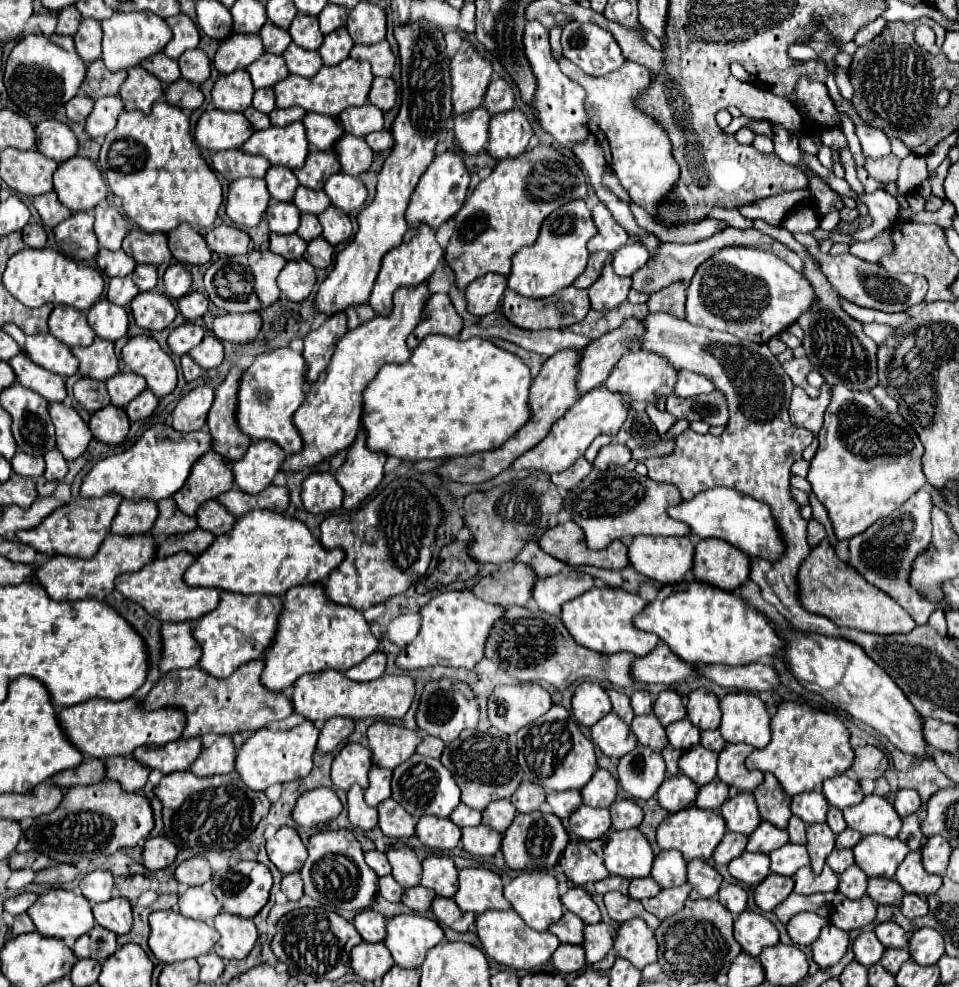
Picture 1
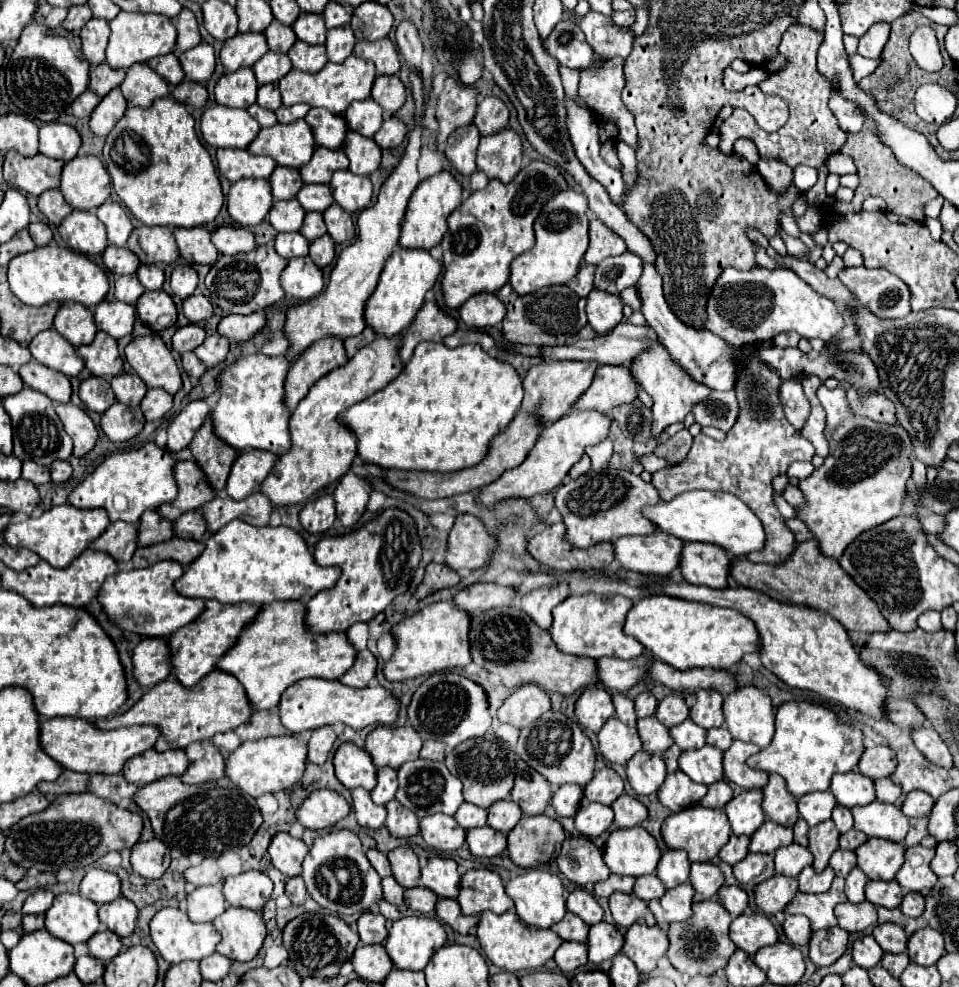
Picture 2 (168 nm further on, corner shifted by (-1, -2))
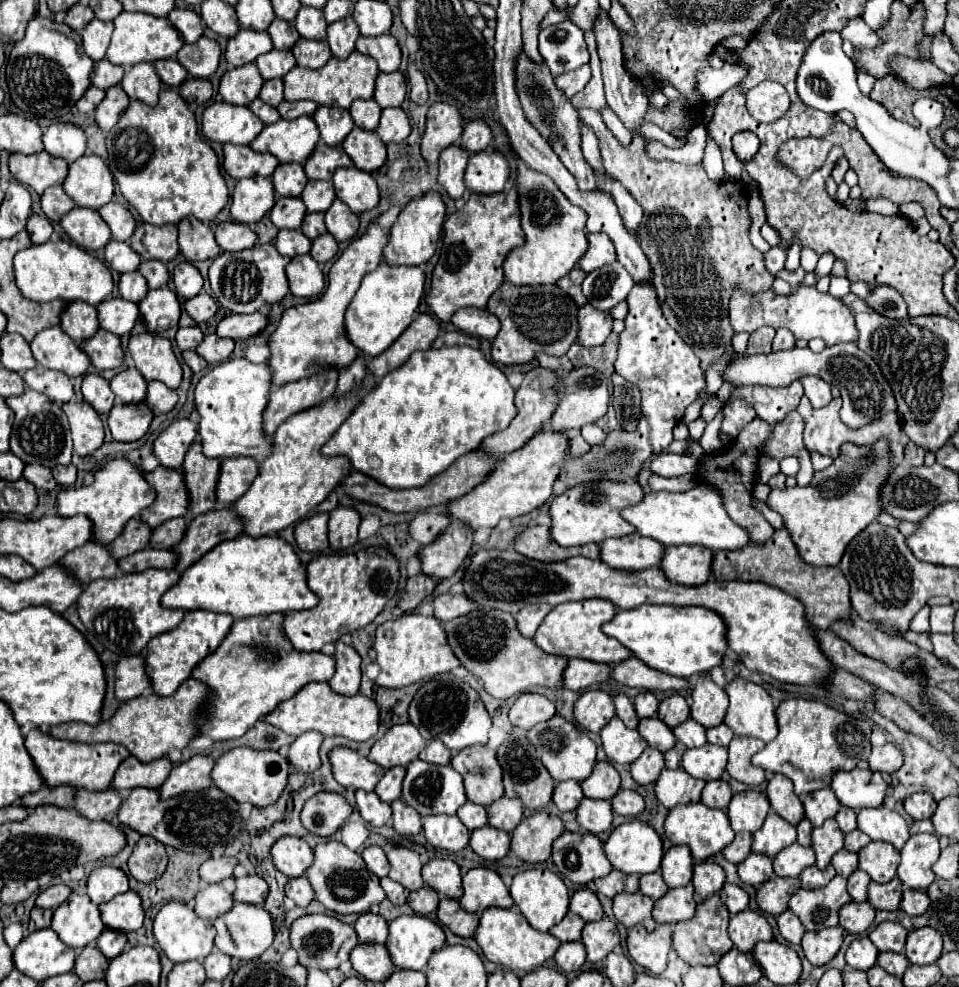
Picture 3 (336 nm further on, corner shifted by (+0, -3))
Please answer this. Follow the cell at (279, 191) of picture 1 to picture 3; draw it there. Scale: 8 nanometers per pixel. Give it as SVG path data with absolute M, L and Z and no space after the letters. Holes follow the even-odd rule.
M301 163L279 165L271 175L275 191L283 197L299 197L307 185L307 177Z

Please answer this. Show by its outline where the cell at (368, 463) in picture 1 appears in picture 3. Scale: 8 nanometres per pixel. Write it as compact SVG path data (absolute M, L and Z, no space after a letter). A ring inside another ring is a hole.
M337 507L329 513L329 547L333 551L349 549L357 543L357 527L361 517L351 507Z

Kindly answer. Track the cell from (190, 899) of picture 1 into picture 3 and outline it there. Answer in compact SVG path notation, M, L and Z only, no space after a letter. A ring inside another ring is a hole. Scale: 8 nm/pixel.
M207 885L195 897L195 913L201 919L217 919L233 907L233 895L227 893L221 885Z

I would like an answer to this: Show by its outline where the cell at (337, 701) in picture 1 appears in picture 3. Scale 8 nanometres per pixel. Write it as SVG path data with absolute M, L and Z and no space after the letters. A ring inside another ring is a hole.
M309 683L293 699L279 703L271 713L263 717L265 723L281 729L287 735L301 735L305 731L319 731L323 737L345 737L351 741L367 741L377 733L379 727L379 707L373 699L363 695L345 697L327 687L327 683Z

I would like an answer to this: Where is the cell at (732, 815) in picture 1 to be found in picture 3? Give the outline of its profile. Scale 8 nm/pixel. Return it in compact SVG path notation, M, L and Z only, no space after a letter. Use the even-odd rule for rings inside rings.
M749 789L733 795L729 803L729 821L735 833L749 831L755 833L769 813L769 799L765 793Z

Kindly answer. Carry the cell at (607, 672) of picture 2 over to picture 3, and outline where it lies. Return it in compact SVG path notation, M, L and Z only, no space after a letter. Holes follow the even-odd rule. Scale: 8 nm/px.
M569 659L563 671L563 687L571 691L587 689L589 685L601 683L611 675L611 667L585 659Z

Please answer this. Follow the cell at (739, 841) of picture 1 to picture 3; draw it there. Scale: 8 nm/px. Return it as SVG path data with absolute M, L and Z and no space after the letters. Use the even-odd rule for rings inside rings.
M743 831L743 833L737 833L735 835L735 841L731 845L727 845L721 853L725 855L727 861L731 863L741 863L747 859L747 855L751 853L751 843L753 843L753 835Z

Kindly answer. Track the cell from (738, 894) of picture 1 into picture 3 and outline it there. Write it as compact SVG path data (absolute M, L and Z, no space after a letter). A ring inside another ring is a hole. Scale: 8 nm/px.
M725 883L723 889L721 889L721 901L725 903L725 907L729 909L731 915L747 909L749 905L749 895L745 889L741 889L739 885L733 885L733 883Z

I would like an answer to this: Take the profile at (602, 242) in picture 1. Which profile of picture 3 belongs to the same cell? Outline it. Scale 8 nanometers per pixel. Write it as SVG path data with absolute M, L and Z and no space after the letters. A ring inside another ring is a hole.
M595 233L595 235L589 235L587 239L589 239L589 249L579 259L579 269L583 269L585 273L591 273L603 265L615 263L615 247L611 239L607 239L607 235Z

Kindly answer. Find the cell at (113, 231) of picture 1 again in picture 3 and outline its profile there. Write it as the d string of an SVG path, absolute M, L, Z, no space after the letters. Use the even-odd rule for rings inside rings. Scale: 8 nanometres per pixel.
M111 201L111 203L103 205L99 209L99 213L107 221L107 225L111 227L115 241L129 241L131 239L131 235L135 231L135 219L125 205Z

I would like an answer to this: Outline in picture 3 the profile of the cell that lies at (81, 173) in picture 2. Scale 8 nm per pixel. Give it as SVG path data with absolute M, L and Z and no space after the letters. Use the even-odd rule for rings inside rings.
M83 155L69 165L63 189L79 207L99 209L113 197L113 175L99 155Z

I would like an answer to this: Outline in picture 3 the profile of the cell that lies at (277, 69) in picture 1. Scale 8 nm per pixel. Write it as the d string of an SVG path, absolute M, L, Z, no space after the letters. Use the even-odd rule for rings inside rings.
M273 49L265 55L261 55L255 63L257 63L263 79L283 77L285 73L289 73L297 65L291 51L279 51L279 49Z

